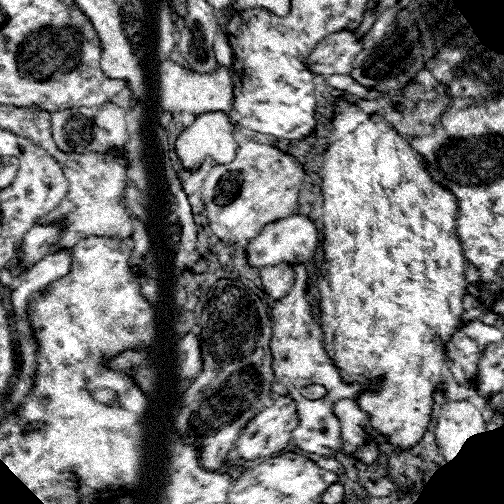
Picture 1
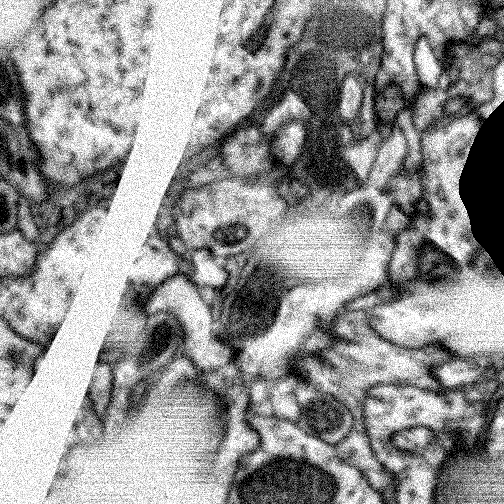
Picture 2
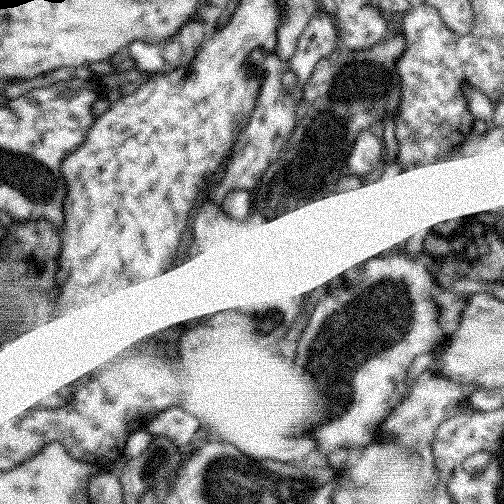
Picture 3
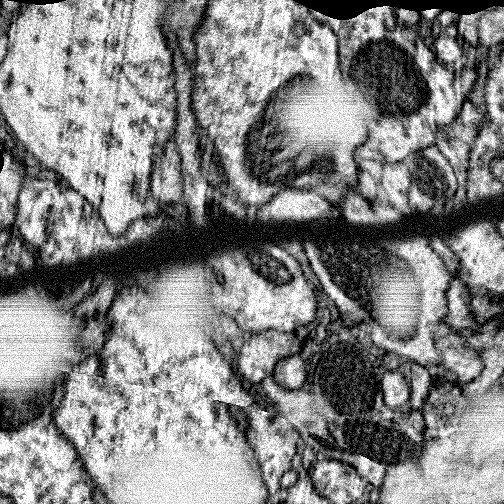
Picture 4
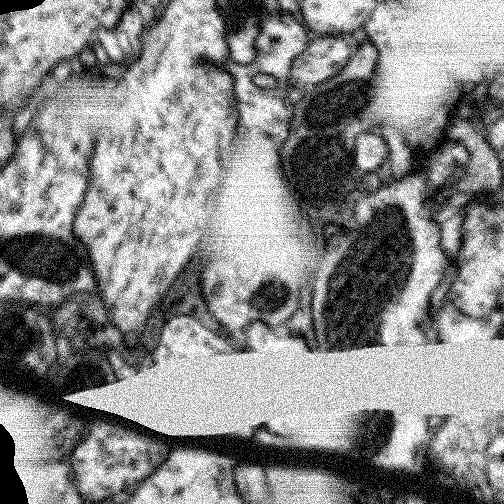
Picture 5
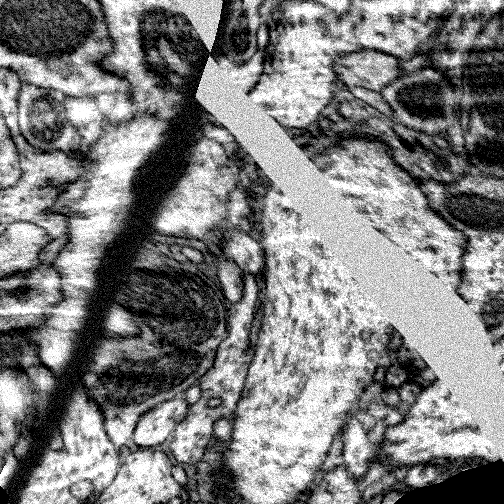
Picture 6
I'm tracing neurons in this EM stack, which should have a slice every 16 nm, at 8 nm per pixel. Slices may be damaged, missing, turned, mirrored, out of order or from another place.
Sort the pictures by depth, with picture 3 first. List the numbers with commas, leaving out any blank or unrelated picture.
3, 1, 5, 4, 2, 6

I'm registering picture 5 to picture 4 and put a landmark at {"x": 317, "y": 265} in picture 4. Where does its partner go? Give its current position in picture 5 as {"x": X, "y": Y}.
{"x": 317, "y": 302}

